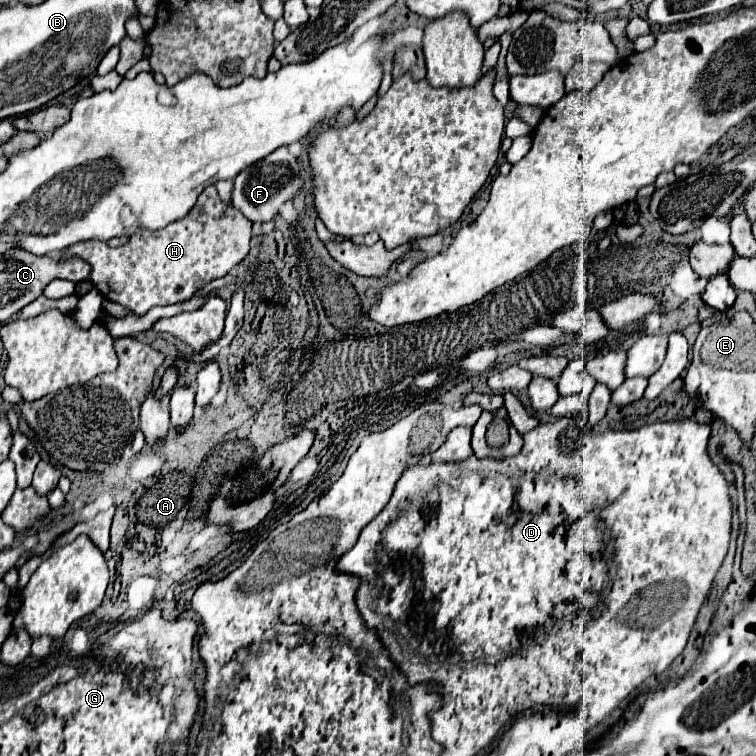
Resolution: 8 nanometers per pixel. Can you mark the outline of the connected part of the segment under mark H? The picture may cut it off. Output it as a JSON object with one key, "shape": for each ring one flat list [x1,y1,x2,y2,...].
{"shape":[[208,186,198,196,198,202,196,202,194,210,190,210,190,214,186,218,182,218,178,222,172,222,162,230,156,230,156,232,142,230,142,232,134,234,120,248,110,248,102,240,90,240,90,242,74,244,74,246,70,246,62,252,62,258,80,256,86,262,90,262,92,264,90,280,100,290,100,294,104,298,112,300,112,302,122,304,130,312,134,312,138,316,144,316,154,306,166,306,166,304,176,304,176,302,190,300,198,290,202,290,206,286,206,282,212,282,216,278,226,276,234,266,238,266,248,256,250,238,252,238,250,230,252,230,252,222,242,212,238,212,236,208,224,204,220,200,216,188]]}

